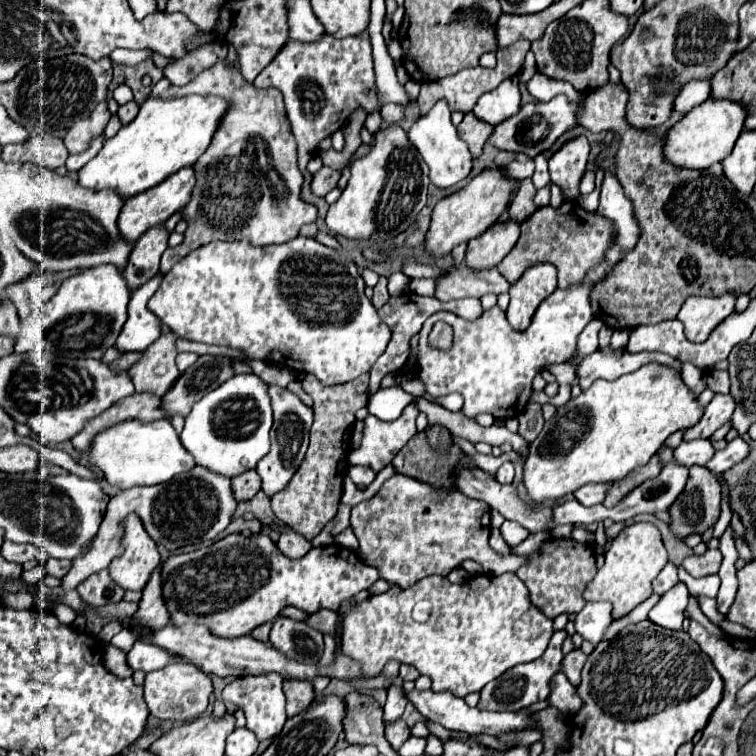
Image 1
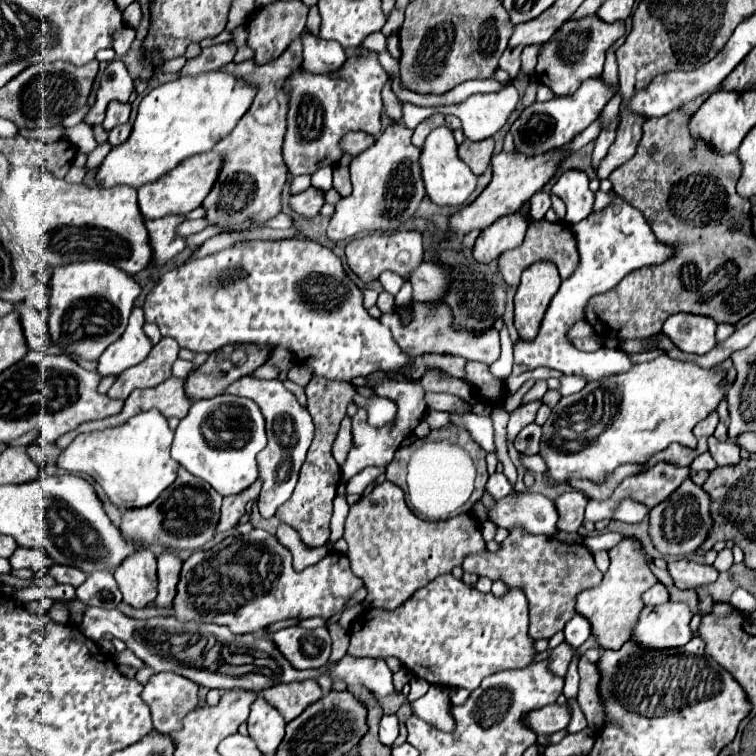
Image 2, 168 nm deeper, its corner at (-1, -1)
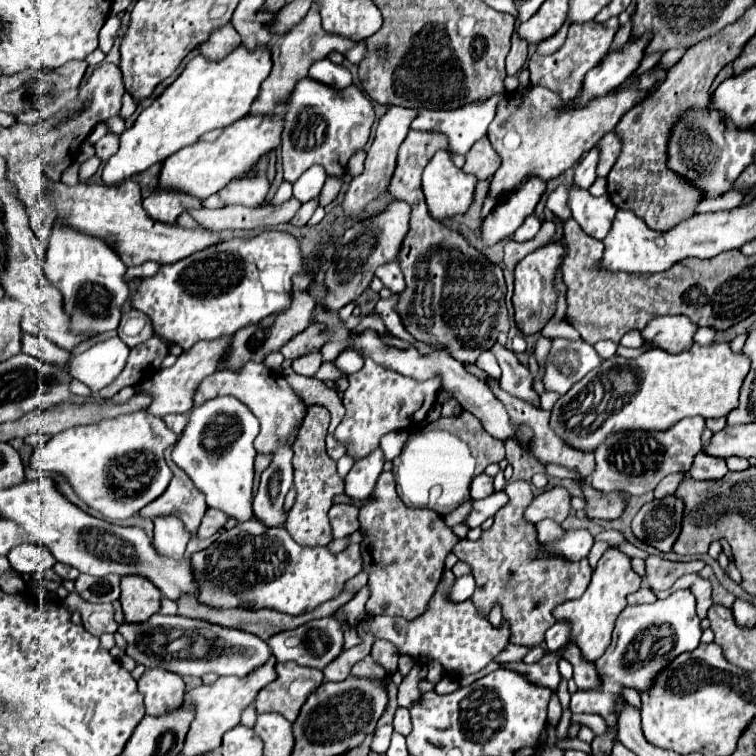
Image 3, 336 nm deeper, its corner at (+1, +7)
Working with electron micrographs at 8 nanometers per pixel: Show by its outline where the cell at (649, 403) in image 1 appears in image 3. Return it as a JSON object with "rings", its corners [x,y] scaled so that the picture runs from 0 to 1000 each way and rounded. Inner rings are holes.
{"rings":[[[918,454],[897,470],[870,462],[854,464],[841,475],[812,470],[735,530],[728,565],[757,591],[786,597],[812,570],[878,570],[905,552],[960,552],[976,538],[976,520],[989,491],[992,475],[981,464],[971,467],[966,454]]]}

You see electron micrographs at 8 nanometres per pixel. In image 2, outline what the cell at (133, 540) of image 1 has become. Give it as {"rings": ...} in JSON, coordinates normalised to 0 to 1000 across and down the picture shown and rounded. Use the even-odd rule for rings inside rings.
{"rings":[[[185,726],[151,753],[151,766],[175,803],[190,803],[206,790],[206,734],[198,726]]]}

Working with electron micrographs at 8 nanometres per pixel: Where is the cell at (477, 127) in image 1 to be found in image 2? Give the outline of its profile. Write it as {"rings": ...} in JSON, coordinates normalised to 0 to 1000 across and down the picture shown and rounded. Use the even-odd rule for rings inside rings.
{"rings":[[[651,181],[638,184],[638,187],[614,184],[608,197],[606,197],[606,205],[608,205],[608,210],[614,210],[619,216],[619,221],[624,224],[627,231],[635,231],[635,229],[640,229],[646,213],[651,208],[651,200],[653,200],[653,184]]]}

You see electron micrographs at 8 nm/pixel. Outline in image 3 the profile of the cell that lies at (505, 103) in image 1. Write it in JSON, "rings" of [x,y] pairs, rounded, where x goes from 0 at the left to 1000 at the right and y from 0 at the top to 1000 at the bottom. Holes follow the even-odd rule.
{"rings":[[[667,123],[653,126],[643,136],[622,136],[606,147],[558,147],[542,163],[548,173],[577,173],[590,179],[595,205],[616,205],[622,194],[643,179],[646,165],[656,152],[656,139]]]}

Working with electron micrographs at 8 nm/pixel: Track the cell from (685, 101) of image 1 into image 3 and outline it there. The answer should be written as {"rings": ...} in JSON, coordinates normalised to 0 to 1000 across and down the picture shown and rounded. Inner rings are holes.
{"rings":[[[780,197],[775,202],[775,208],[765,216],[762,226],[759,226],[759,247],[765,250],[780,250],[780,245],[788,237],[788,216],[791,216],[791,197]]]}

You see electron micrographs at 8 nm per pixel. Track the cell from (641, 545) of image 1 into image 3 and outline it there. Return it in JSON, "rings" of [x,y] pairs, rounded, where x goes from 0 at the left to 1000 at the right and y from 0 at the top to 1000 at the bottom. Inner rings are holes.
{"rings":[[[807,724],[794,737],[775,784],[767,792],[749,795],[733,806],[730,813],[735,821],[751,821],[754,824],[754,843],[751,845],[762,856],[767,856],[770,872],[786,874],[786,872],[791,872],[791,866],[796,866],[796,861],[802,861],[802,856],[807,853],[807,845],[810,845],[812,824],[815,824],[817,813],[823,811],[823,806],[828,803],[831,784],[844,782],[847,774],[849,774],[849,763],[836,755],[833,737],[828,737],[817,726]]]}

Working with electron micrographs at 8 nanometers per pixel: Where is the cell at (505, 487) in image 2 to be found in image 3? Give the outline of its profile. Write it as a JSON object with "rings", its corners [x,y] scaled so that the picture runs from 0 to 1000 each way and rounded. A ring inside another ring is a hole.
{"rings":[[[638,626],[638,628],[627,631],[627,636],[622,639],[622,657],[640,660],[643,655],[651,655],[651,631]]]}

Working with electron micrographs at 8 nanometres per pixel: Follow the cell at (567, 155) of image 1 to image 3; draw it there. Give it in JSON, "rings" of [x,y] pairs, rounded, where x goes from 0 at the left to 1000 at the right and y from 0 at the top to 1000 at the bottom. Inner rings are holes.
{"rings":[[[757,247],[754,276],[757,276],[757,287],[775,311],[799,319],[802,308],[810,300],[810,290],[815,284],[815,274],[810,271],[804,258],[783,261],[778,253],[759,253]]]}

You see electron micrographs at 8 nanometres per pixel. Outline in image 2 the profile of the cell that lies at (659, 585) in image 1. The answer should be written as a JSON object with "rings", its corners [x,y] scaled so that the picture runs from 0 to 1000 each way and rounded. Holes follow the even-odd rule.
{"rings":[[[868,771],[865,776],[860,776],[860,779],[849,787],[849,792],[852,792],[852,798],[854,798],[854,800],[873,800],[873,798],[886,795],[886,784],[884,784],[881,774]]]}

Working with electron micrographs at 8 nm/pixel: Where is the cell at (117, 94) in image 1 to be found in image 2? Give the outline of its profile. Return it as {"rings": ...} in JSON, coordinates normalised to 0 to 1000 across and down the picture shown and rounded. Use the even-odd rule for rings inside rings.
{"rings":[[[148,134],[142,142],[135,165],[142,173],[146,173],[153,165],[169,161],[172,149],[173,139],[171,136]]]}

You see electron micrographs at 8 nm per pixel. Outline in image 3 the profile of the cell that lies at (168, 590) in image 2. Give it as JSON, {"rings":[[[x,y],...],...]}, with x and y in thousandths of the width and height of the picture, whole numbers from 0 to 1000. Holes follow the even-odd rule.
{"rings":[[[230,681],[206,684],[201,689],[204,689],[204,713],[201,716],[204,716],[206,729],[228,739],[241,739],[246,718],[254,710],[243,700],[243,692]]]}

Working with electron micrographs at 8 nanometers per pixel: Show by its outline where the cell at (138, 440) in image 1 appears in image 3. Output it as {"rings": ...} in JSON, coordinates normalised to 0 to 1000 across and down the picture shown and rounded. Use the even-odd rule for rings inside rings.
{"rings":[[[183,544],[66,578],[45,594],[40,618],[56,628],[82,628],[98,652],[138,684],[169,687],[220,649],[228,623],[217,610],[217,597],[230,589],[233,581],[235,575],[225,570],[212,552]]]}

